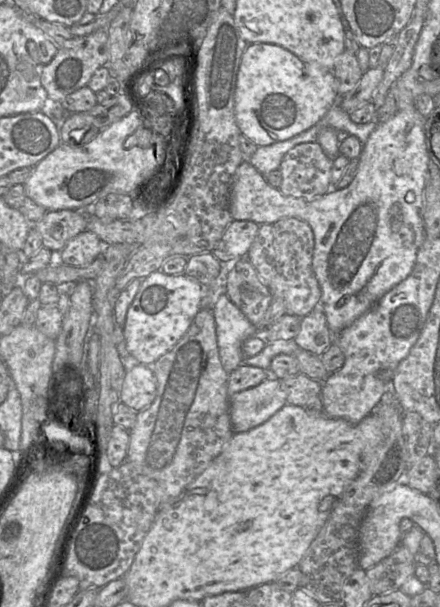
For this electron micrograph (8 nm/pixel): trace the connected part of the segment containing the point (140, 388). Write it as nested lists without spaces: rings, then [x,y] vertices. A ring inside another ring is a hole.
[[[138,363],[125,373],[120,401],[138,412],[154,401],[156,392],[157,380],[152,367]]]

